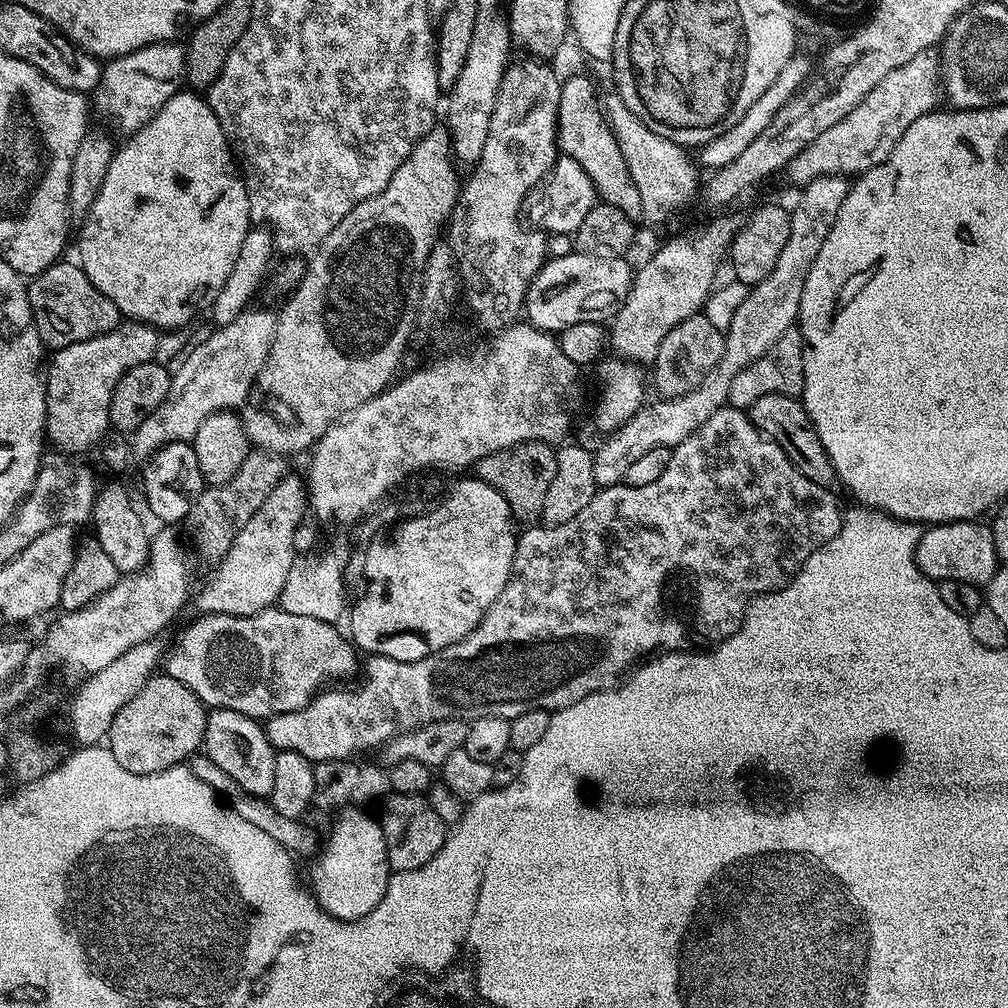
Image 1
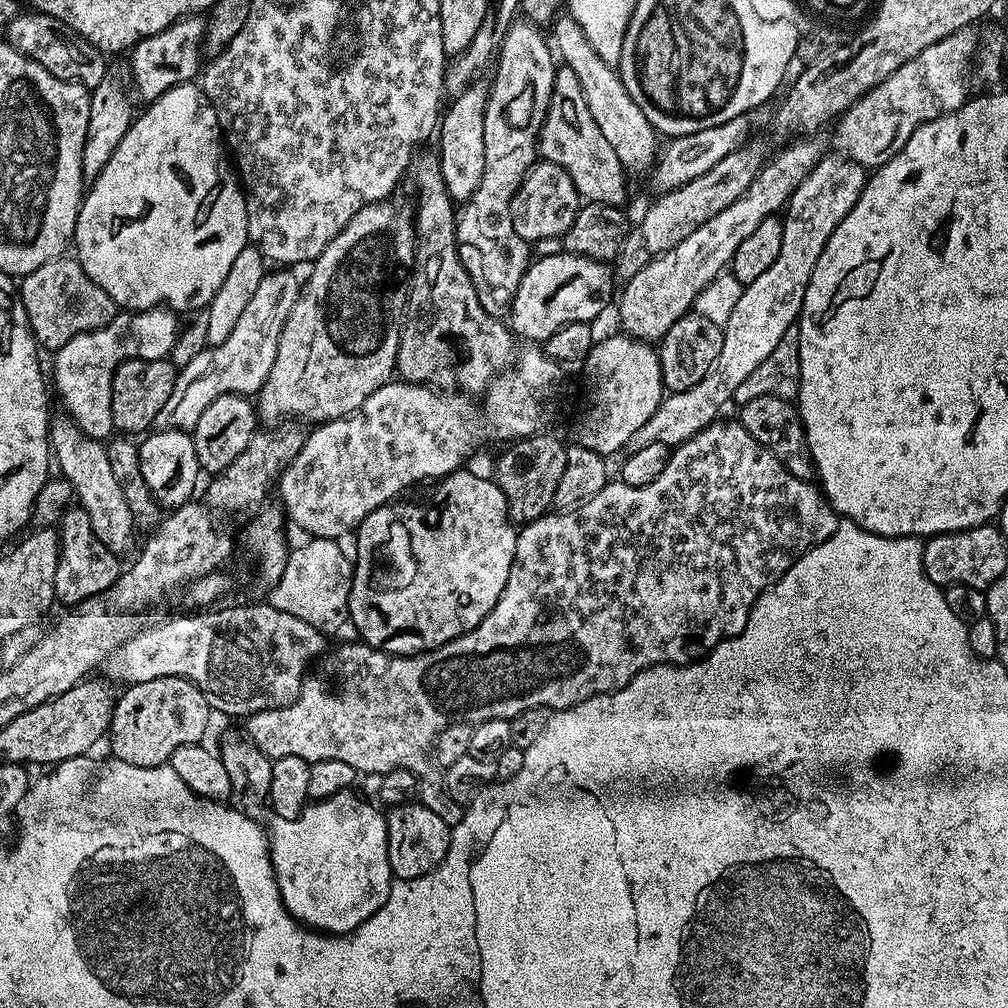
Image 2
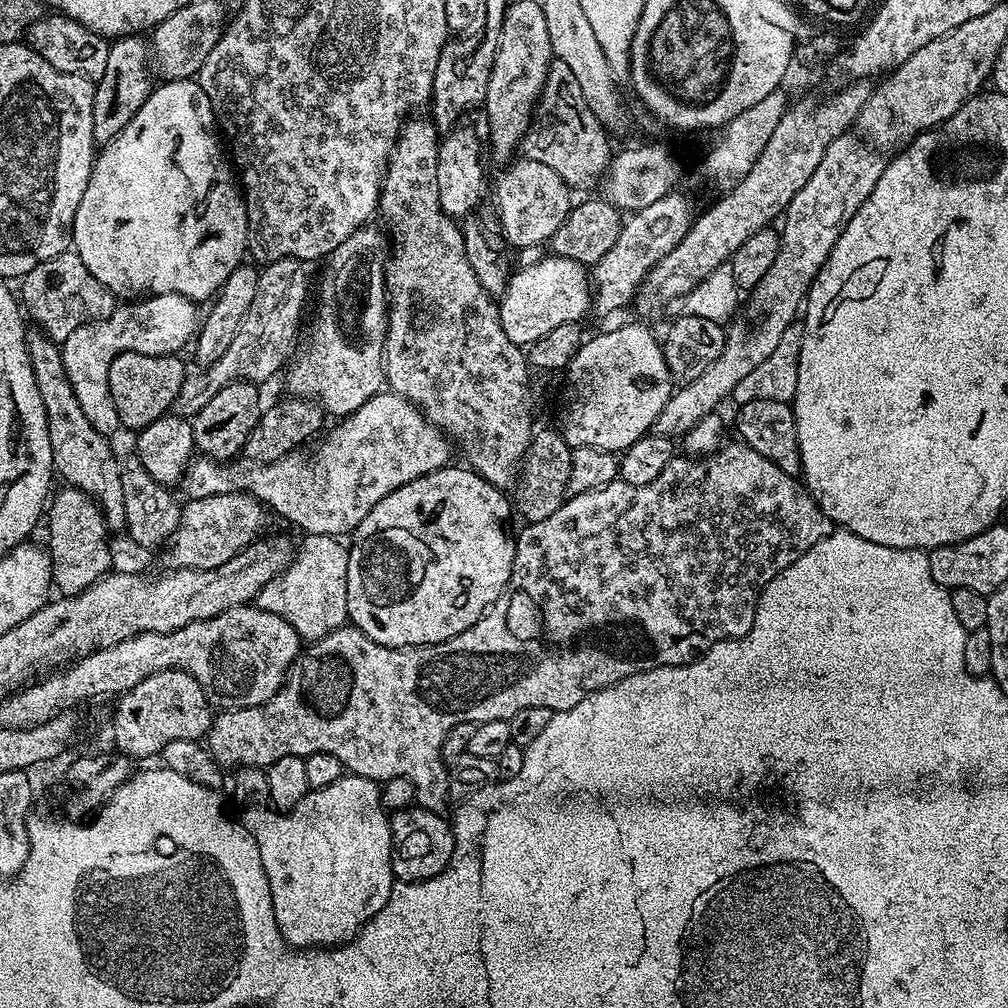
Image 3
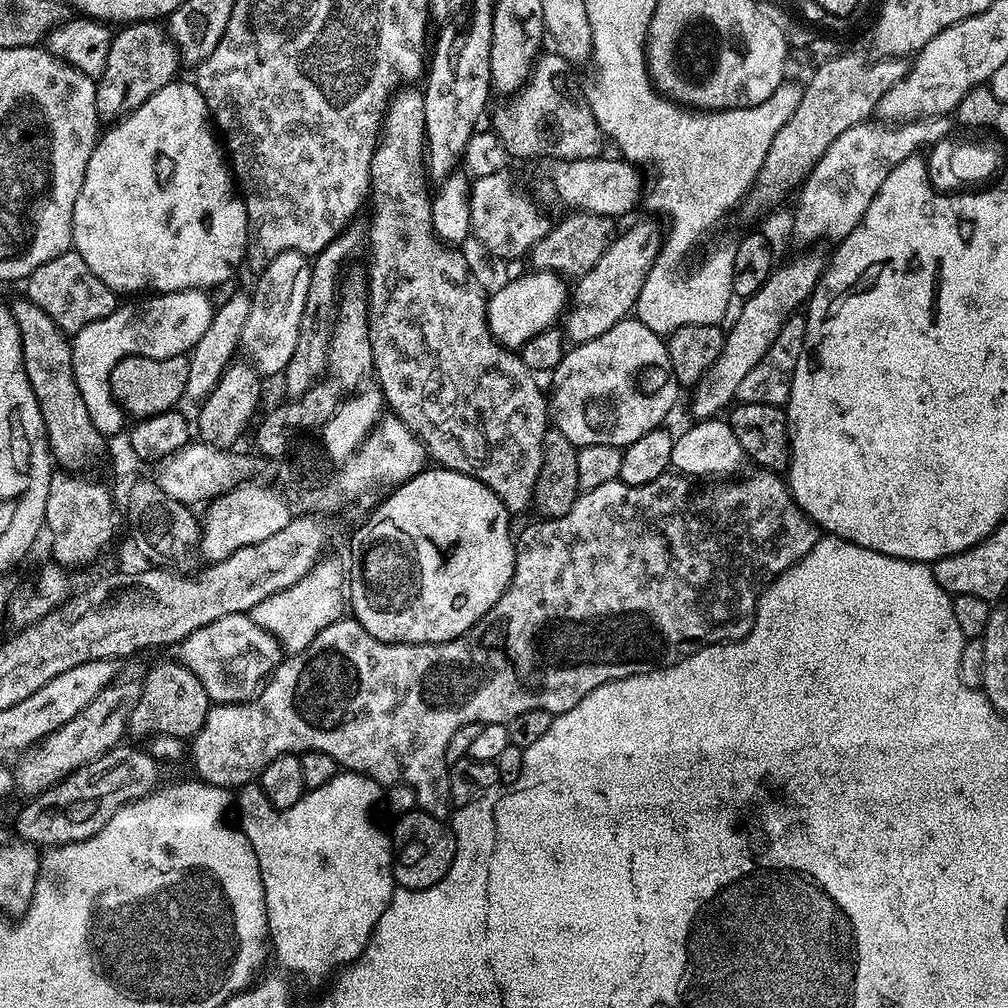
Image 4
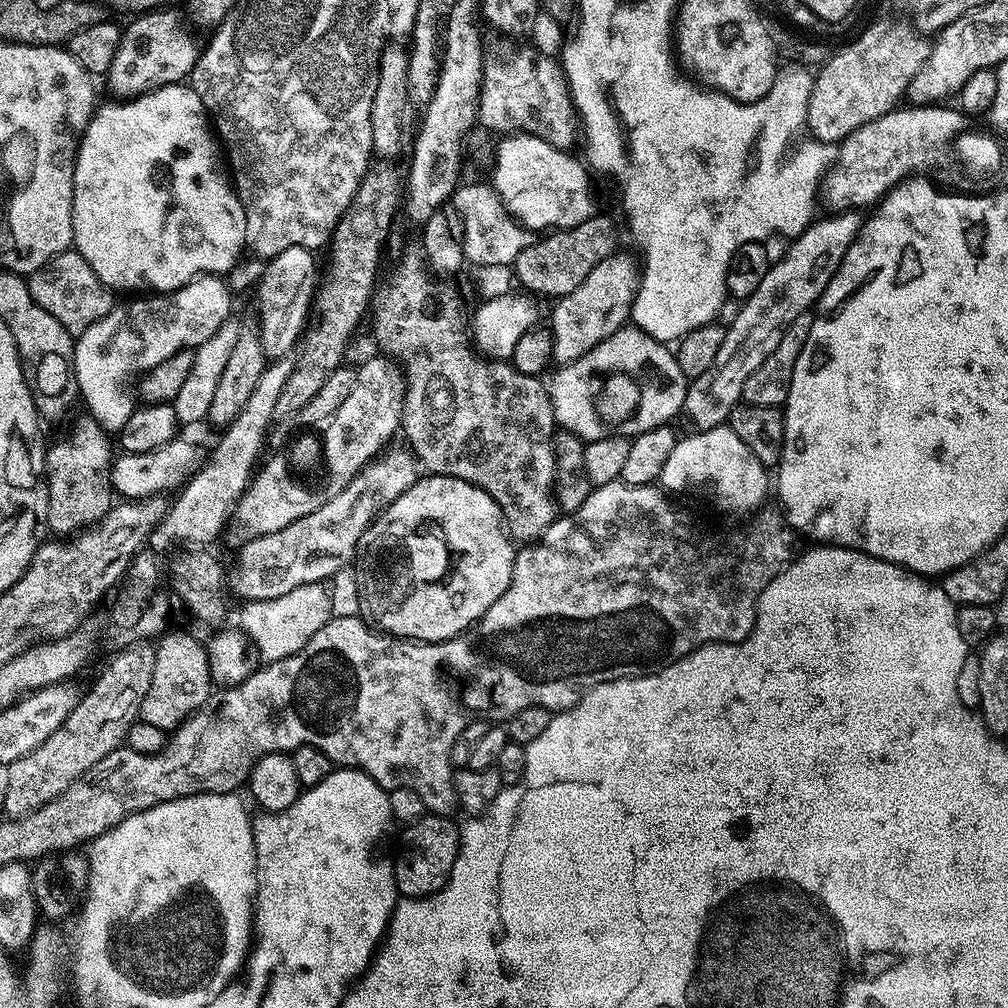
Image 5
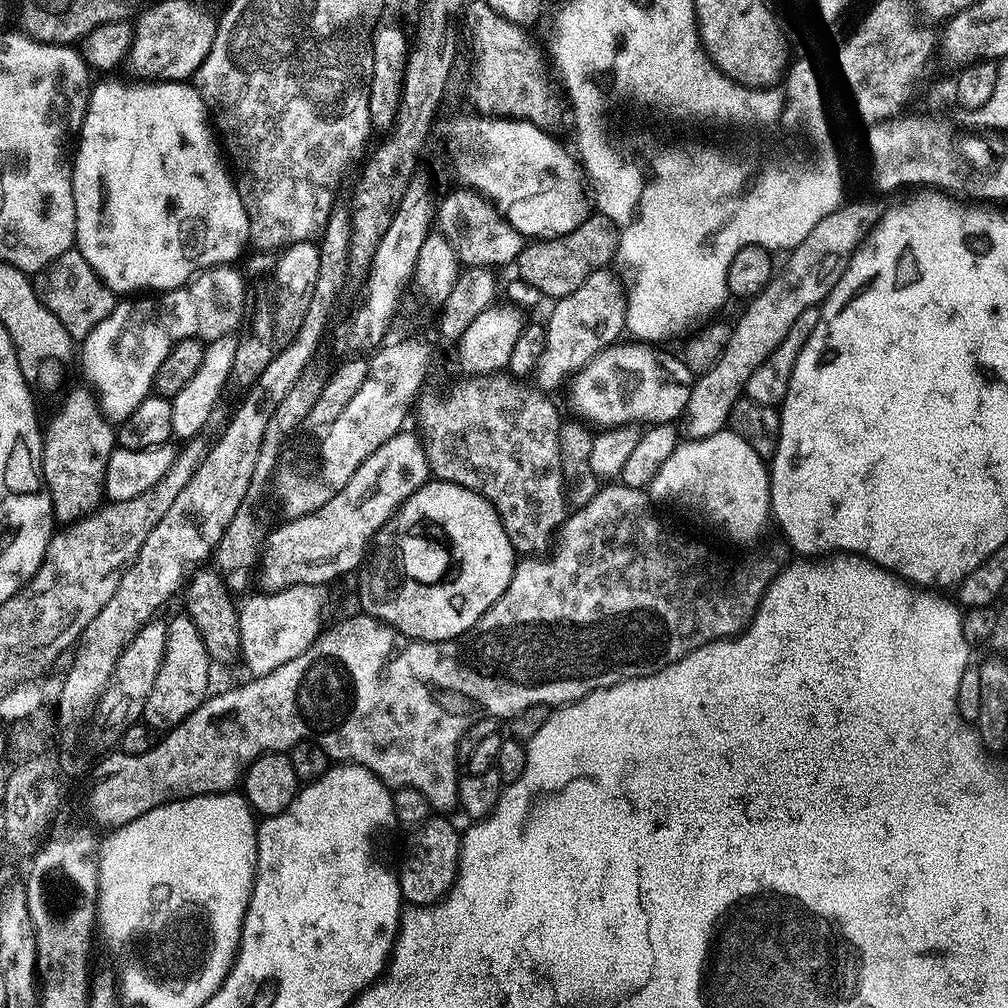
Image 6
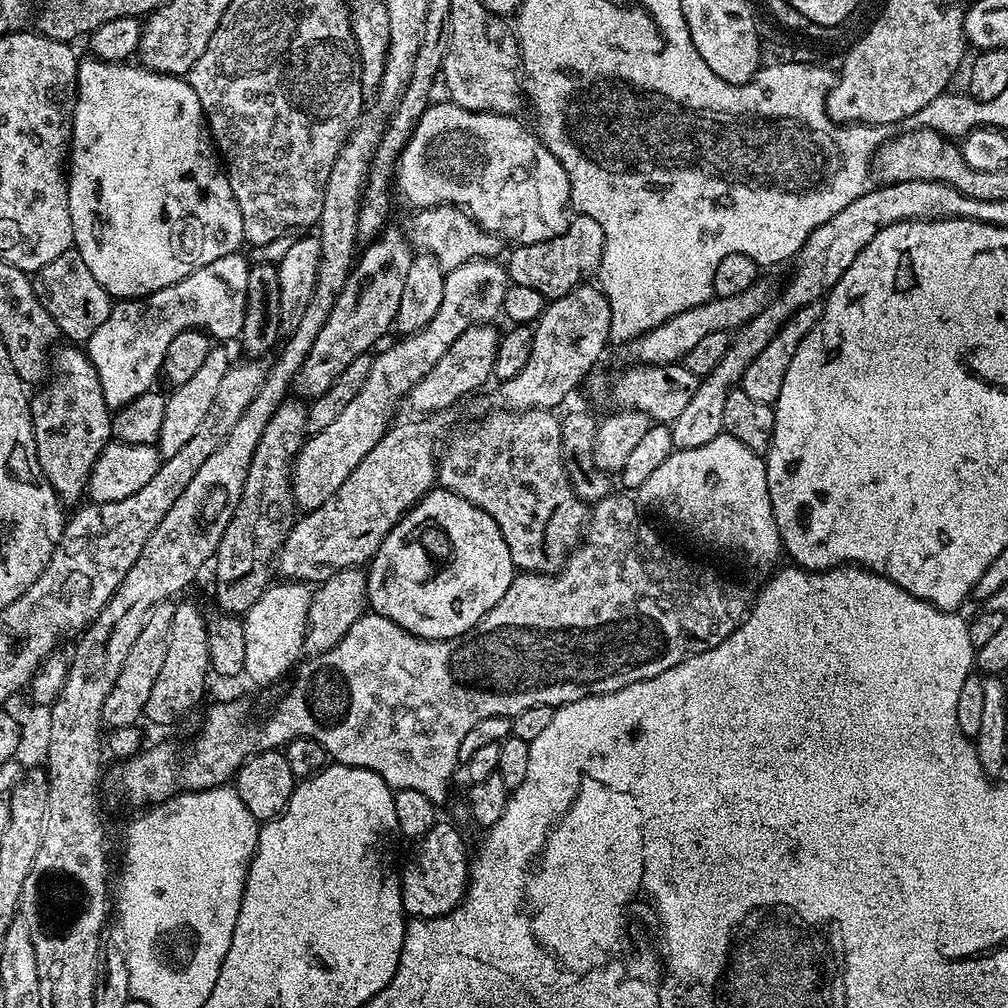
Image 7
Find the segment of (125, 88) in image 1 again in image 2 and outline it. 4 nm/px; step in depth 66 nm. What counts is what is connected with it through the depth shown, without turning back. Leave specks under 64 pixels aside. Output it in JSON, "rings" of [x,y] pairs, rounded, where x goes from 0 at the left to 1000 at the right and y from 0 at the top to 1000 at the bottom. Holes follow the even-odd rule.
{"rings":[[[198,14],[183,16],[174,20],[165,30],[141,38],[129,50],[131,83],[136,96],[143,101],[156,99],[165,89],[178,83],[191,82],[200,71],[200,53],[202,50],[203,17]]]}

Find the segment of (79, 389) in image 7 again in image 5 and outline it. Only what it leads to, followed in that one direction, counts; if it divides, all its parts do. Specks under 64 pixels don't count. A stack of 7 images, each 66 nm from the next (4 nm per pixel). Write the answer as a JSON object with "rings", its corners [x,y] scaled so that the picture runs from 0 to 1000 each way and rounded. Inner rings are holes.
{"rings":[[[80,411],[76,415],[75,419],[71,423],[71,427],[68,429],[67,434],[64,435],[61,440],[56,440],[47,445],[45,454],[44,454],[44,467],[46,469],[46,479],[48,481],[48,522],[49,525],[54,529],[57,528],[57,533],[60,534],[71,534],[76,530],[83,527],[85,524],[91,523],[91,521],[97,519],[100,514],[102,514],[108,506],[111,505],[113,499],[113,485],[111,483],[111,462],[113,459],[113,447],[107,441],[107,437],[109,437],[108,430],[104,429],[103,425],[94,417],[91,413],[86,411]]]}

